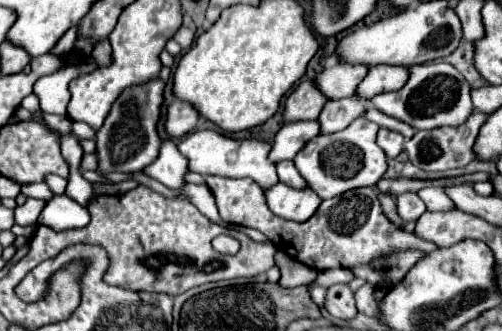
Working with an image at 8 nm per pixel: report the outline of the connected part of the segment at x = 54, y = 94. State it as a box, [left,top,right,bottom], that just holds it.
[34,59,96,115]

